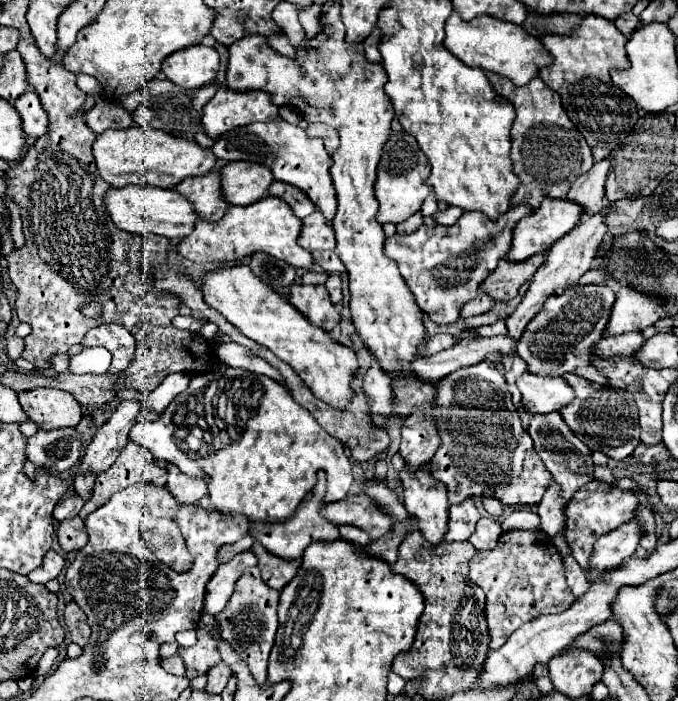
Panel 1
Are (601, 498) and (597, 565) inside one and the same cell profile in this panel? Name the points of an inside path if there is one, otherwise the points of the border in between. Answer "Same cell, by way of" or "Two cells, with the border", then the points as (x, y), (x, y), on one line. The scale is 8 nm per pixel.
Two cells, with the border (591, 577), (590, 560), (597, 539), (601, 538), (601, 535), (609, 534), (609, 531), (617, 530), (617, 527), (628, 522)

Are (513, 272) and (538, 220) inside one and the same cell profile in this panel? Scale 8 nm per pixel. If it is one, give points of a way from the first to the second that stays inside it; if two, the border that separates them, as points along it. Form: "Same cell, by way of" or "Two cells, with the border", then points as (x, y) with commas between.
Two cells, with the border (506, 258), (509, 258), (511, 261), (517, 262), (528, 259), (529, 257), (532, 257), (533, 255), (539, 253), (545, 253)

